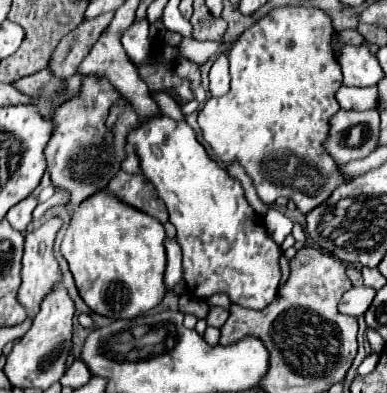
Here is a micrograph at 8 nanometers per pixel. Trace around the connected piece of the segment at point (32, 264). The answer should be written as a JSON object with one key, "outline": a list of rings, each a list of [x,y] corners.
{"outline":[[[51,219],[25,235],[25,255],[21,271],[23,283],[17,297],[25,305],[29,317],[39,311],[39,303],[49,293],[49,289],[57,281],[61,281],[59,263],[53,257],[53,241],[59,227],[61,219]]]}

